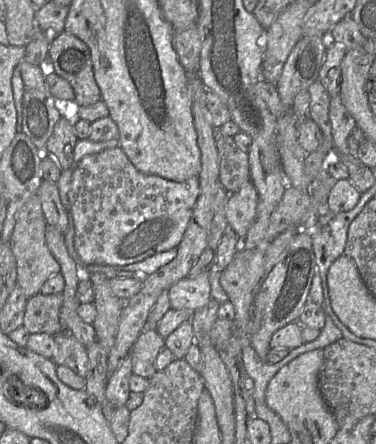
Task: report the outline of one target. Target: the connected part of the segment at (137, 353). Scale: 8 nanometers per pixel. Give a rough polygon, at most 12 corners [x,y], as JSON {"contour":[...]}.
{"contour":[[144,329],[130,351],[133,374],[152,378],[164,339]]}

